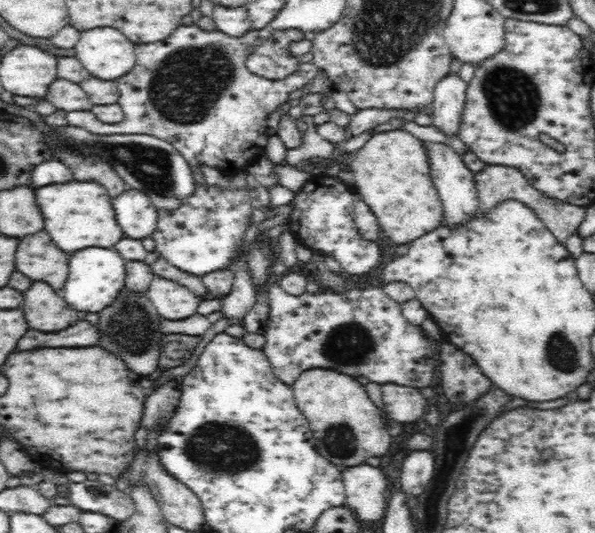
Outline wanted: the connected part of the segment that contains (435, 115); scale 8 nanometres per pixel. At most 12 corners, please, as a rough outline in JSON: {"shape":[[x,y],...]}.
{"shape":[[458,74],[434,87],[432,126],[458,135],[467,84]]}

